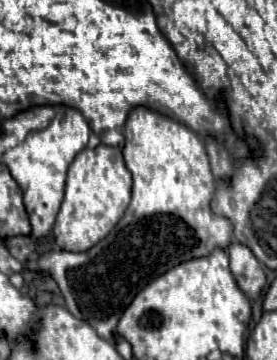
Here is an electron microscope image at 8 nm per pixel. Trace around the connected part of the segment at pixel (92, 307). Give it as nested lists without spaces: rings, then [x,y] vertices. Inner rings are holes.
[[[137,107],[131,111],[125,123],[123,157],[125,157],[127,169],[133,175],[133,199],[123,219],[119,221],[119,225],[89,251],[83,251],[83,253],[49,251],[27,262],[25,266],[31,271],[41,271],[41,273],[51,275],[57,281],[65,297],[65,307],[69,309],[69,313],[93,325],[97,335],[109,341],[113,339],[111,335],[117,327],[121,313],[129,307],[133,297],[149,281],[167,273],[169,269],[177,267],[183,261],[209,255],[215,247],[227,249],[229,243],[233,241],[231,221],[211,211],[211,199],[213,199],[217,185],[209,167],[209,157],[207,157],[203,139],[197,133],[193,133],[189,127],[169,117],[163,117],[147,107]]]

